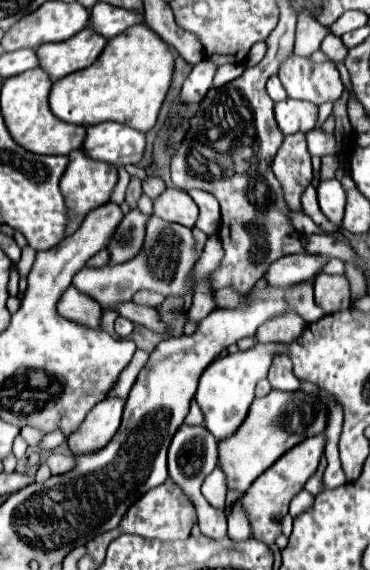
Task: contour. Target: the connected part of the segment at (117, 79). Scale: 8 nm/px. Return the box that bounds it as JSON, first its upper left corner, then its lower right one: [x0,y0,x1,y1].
[49,24,173,132]

